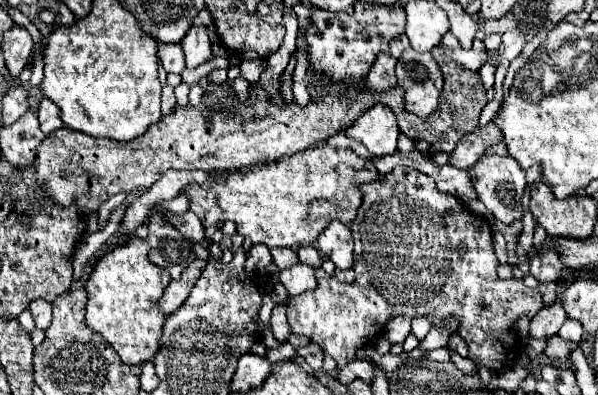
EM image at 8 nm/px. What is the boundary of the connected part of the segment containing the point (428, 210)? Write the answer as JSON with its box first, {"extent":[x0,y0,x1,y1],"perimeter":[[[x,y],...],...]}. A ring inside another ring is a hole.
{"extent":[288,166,544,372],"perimeter":[[[398,166],[394,168],[388,176],[384,176],[382,180],[376,180],[376,182],[370,182],[366,186],[362,186],[362,192],[364,192],[364,198],[362,198],[362,206],[358,208],[358,216],[356,220],[352,222],[352,236],[354,236],[354,272],[356,272],[356,278],[352,284],[336,284],[336,278],[326,274],[322,268],[316,268],[316,290],[312,292],[304,292],[300,296],[294,296],[288,300],[288,322],[290,322],[290,328],[294,334],[298,336],[306,336],[310,340],[314,340],[326,354],[330,354],[336,362],[338,362],[338,368],[346,366],[348,362],[352,362],[356,358],[356,350],[366,346],[368,340],[380,336],[378,332],[384,330],[386,322],[394,316],[408,316],[408,318],[438,318],[438,320],[450,320],[450,318],[456,318],[458,320],[458,330],[456,334],[462,336],[468,344],[468,358],[474,360],[476,364],[488,368],[490,372],[502,372],[506,366],[510,366],[514,360],[516,360],[516,330],[514,330],[514,324],[522,318],[522,316],[528,316],[530,320],[534,318],[534,314],[538,310],[544,308],[544,302],[542,302],[542,294],[540,290],[536,288],[528,288],[522,280],[516,280],[516,278],[510,278],[510,280],[502,280],[498,274],[496,274],[496,268],[498,268],[498,258],[494,254],[494,248],[492,248],[492,228],[490,224],[482,218],[482,216],[474,216],[458,198],[450,196],[450,194],[442,194],[438,192],[436,188],[436,182],[414,170],[414,168],[406,168],[406,166]]]}

